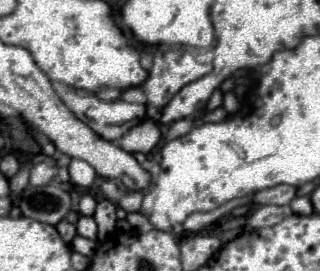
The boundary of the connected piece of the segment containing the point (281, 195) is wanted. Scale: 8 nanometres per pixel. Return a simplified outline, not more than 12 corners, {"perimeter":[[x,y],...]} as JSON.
{"perimeter":[[276,186],[252,196],[252,204],[290,204],[294,186]]}

